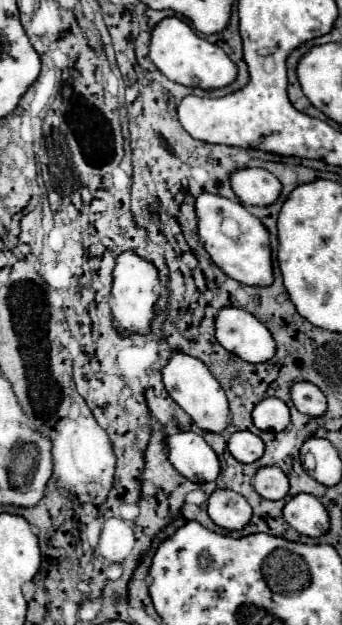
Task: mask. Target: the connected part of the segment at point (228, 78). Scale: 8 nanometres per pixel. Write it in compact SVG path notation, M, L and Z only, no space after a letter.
M177 16L163 18L153 26L149 58L165 78L191 88L223 88L237 76L237 66L231 58L217 44L197 36L191 26Z

